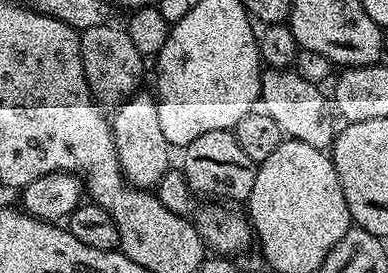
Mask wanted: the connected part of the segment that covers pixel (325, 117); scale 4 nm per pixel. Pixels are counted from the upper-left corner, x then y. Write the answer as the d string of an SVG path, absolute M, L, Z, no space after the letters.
M267 69L259 88L259 100L262 112L268 113L290 140L309 143L309 147L327 151L335 144L337 125L331 122L333 109L328 94L326 97L323 92L320 86L301 79L301 75L291 69Z

